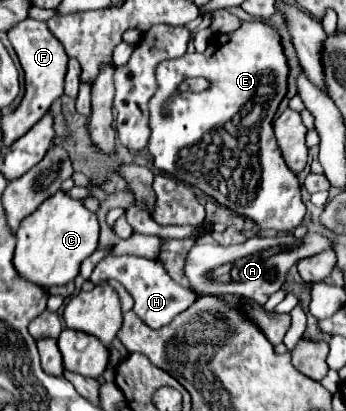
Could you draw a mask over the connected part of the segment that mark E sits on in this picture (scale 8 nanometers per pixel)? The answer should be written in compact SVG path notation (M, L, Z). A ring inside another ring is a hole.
M244 22L232 34L216 34L212 44L208 44L204 54L184 54L174 60L164 60L156 68L158 92L150 98L150 142L148 150L152 154L154 166L176 180L200 188L204 194L212 196L218 204L238 212L240 216L250 218L258 230L294 230L302 224L306 214L306 204L302 202L300 182L294 172L284 162L282 150L276 144L272 120L286 94L286 76L288 66L280 46L278 34L264 22ZM188 76L204 76L216 82L216 88L206 92L182 93L178 84ZM166 108L167 114L162 114Z

